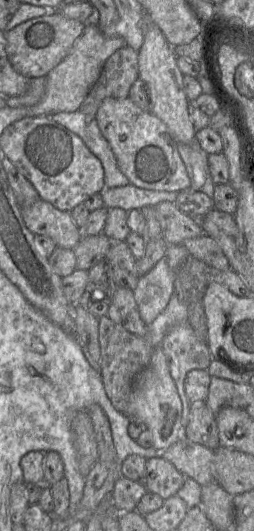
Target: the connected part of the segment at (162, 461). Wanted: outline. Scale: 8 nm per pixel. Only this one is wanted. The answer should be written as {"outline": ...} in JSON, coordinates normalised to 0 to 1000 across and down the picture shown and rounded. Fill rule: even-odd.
{"outline":[[[634,857],[575,868],[567,913],[583,925],[622,930],[646,942],[697,932],[728,902],[728,895]]]}

